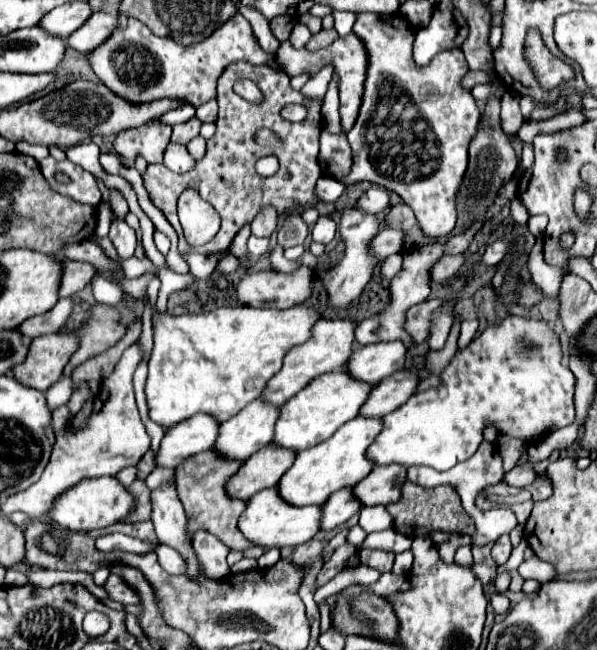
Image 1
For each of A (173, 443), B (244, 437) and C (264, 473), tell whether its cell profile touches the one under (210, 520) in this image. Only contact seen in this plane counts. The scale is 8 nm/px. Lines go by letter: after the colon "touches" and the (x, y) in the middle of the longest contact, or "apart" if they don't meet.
A: touches (193, 454)
B: touches (223, 458)
C: touches (225, 488)

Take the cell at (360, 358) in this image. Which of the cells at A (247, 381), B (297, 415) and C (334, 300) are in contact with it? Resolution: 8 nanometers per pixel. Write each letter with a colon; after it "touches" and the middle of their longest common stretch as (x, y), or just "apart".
A: apart
B: touches (357, 378)
C: apart

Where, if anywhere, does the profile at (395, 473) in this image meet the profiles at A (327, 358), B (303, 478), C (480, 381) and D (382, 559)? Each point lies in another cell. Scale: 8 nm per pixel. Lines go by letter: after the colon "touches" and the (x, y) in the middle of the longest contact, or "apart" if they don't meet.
A: apart
B: touches (364, 477)
C: touches (391, 464)
D: apart

